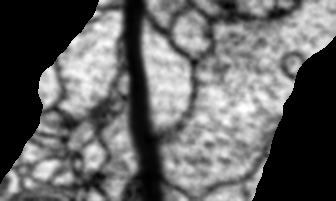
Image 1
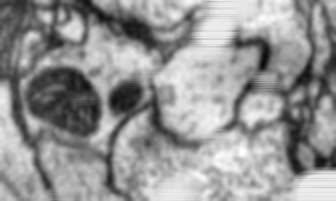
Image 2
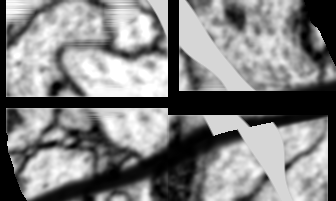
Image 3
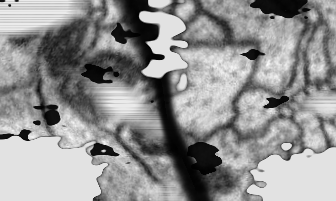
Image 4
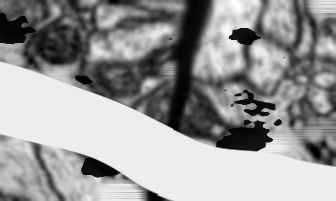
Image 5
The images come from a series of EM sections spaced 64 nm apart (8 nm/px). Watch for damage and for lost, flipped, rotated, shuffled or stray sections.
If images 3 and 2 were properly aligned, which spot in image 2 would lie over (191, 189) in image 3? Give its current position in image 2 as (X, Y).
(61, 122)

